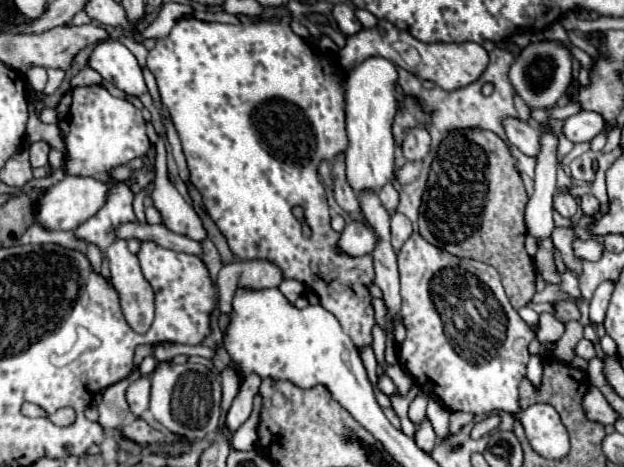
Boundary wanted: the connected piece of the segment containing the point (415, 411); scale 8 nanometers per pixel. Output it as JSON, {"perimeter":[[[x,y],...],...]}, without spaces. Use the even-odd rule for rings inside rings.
{"perimeter":[[[417,394],[415,400],[409,404],[409,418],[411,422],[419,424],[425,418],[425,410],[427,410],[427,394]]]}

